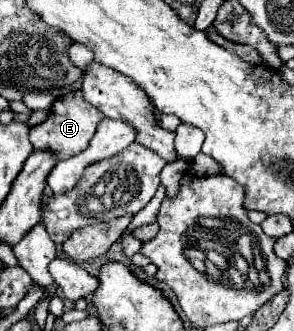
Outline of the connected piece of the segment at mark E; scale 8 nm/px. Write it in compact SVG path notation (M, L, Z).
M71 90L53 102L49 118L45 122L31 128L29 140L35 150L51 150L55 152L57 160L67 160L87 148L101 120L103 120L103 114L95 106L89 106L89 102L85 102L81 90Z

